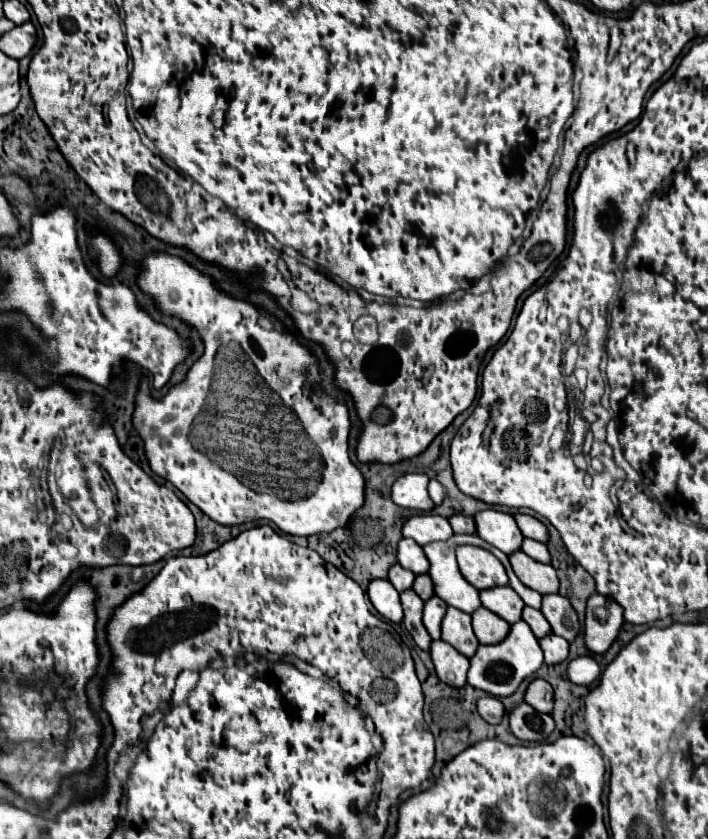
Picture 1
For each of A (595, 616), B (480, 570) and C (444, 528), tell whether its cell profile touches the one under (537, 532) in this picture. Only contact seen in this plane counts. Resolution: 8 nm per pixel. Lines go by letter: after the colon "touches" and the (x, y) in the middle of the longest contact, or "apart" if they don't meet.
A: apart
B: apart
C: apart

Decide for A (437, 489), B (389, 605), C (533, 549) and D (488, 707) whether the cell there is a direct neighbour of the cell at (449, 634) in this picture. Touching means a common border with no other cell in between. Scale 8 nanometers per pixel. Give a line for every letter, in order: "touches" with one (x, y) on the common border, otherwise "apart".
A: apart
B: apart
C: apart
D: apart

